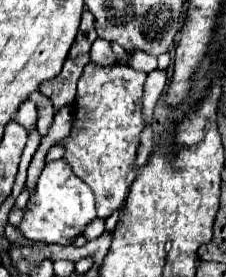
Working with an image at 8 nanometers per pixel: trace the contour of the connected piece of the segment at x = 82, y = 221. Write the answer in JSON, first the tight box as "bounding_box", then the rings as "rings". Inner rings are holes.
{"bounding_box":[18,159,96,245],"rings":[[[64,159],[46,163],[38,183],[36,191],[30,197],[24,219],[18,225],[18,231],[28,243],[56,243],[56,245],[70,245],[78,235],[84,233],[86,225],[96,219],[96,207],[94,207],[94,193],[88,185],[84,185],[68,167]]]}

